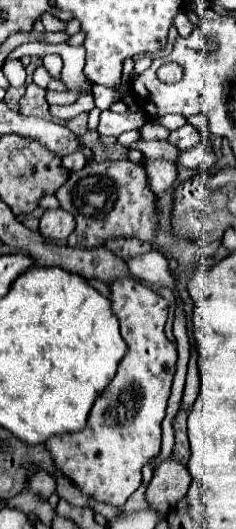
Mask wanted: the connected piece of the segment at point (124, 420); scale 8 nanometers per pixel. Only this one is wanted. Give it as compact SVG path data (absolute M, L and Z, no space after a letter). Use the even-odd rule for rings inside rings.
M131 277L115 279L109 283L109 287L111 287L109 295L111 309L121 325L121 335L127 343L127 355L121 359L115 377L93 405L85 429L77 433L65 433L59 437L49 437L45 447L51 451L59 471L67 475L85 495L115 507L123 507L125 501L141 485L141 467L147 461L155 459L161 451L161 421L165 417L173 375L177 371L177 345L169 341L163 331L167 321L167 301L161 295L157 295L155 291L147 289L137 279ZM125 391L131 393L131 401L119 401L119 395Z

